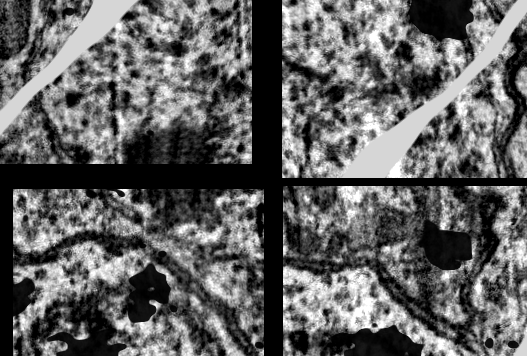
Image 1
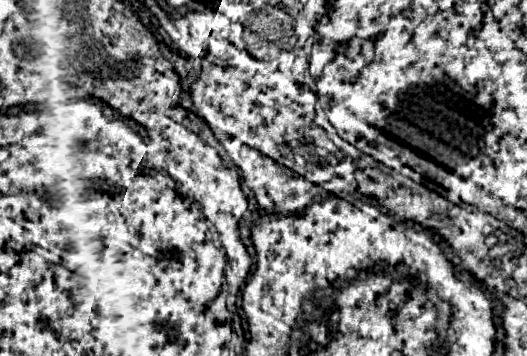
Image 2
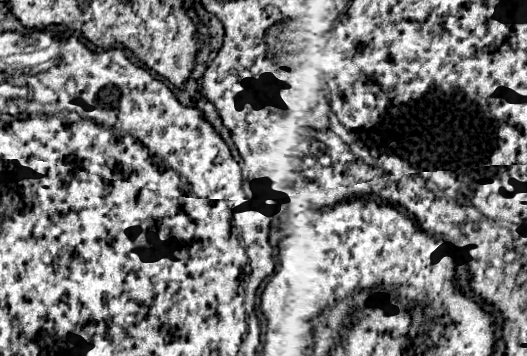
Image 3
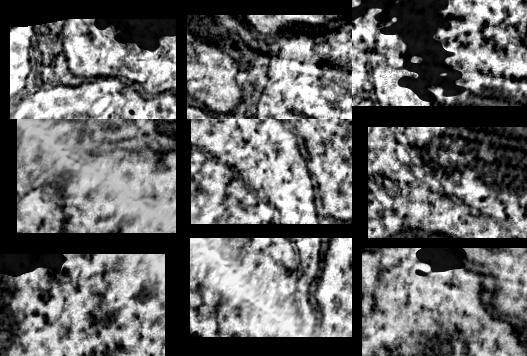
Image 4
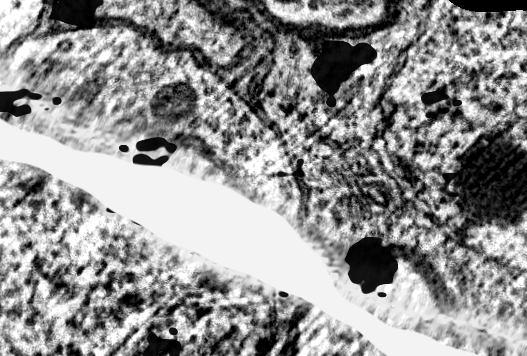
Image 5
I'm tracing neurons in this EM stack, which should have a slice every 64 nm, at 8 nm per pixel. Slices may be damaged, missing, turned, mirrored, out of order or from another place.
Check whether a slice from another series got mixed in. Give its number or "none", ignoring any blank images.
none

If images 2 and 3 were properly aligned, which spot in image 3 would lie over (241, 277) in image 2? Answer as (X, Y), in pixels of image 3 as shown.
(259, 276)

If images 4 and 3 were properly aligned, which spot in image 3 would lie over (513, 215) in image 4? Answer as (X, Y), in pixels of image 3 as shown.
(469, 197)

